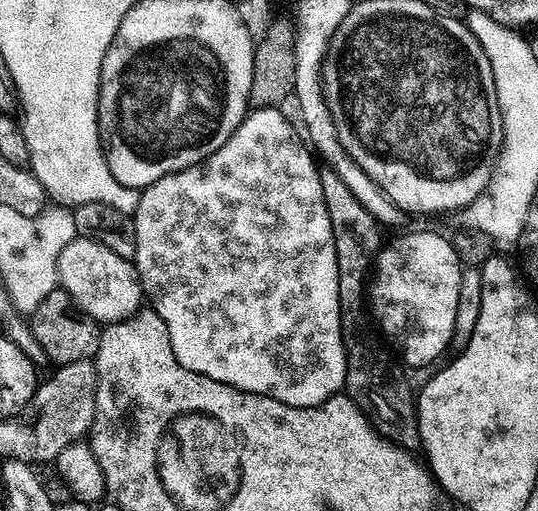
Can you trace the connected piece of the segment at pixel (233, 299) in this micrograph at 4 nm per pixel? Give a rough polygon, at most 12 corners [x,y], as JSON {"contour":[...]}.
{"contour":[[254,108],[138,195],[180,364],[315,406],[342,382],[319,163]]}

